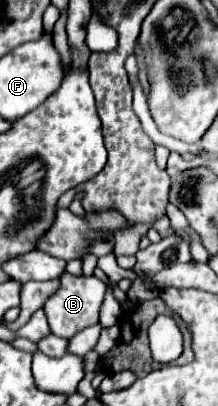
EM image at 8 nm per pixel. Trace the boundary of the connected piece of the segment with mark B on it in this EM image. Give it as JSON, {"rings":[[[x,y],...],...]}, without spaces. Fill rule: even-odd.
{"rings":[[[63,273],[59,281],[61,281],[59,289],[45,301],[43,309],[45,309],[51,331],[59,337],[71,339],[77,331],[81,331],[89,325],[95,325],[99,321],[99,307],[103,303],[107,285],[101,279],[97,279],[95,275],[91,275],[91,277],[79,275],[77,277],[77,275],[71,275],[71,273]]]}

